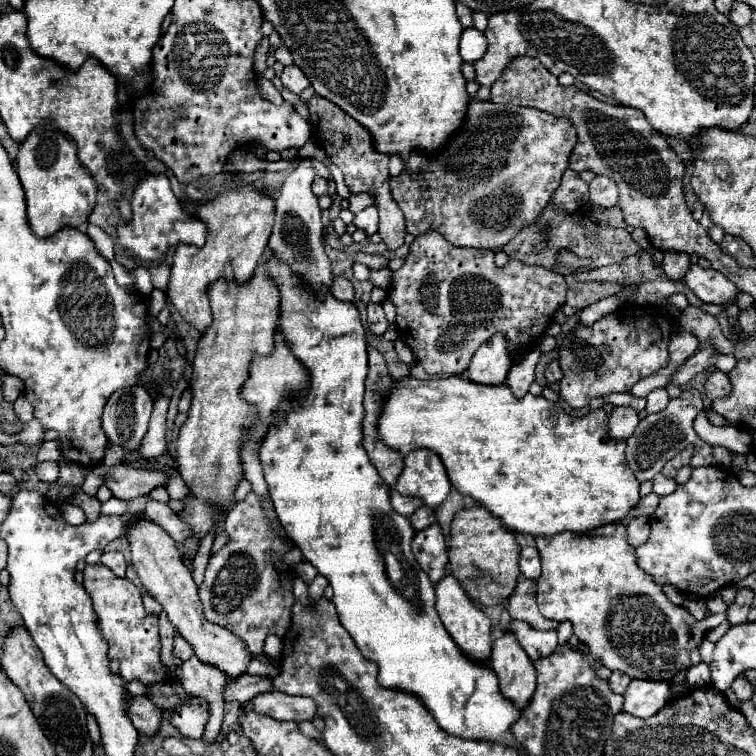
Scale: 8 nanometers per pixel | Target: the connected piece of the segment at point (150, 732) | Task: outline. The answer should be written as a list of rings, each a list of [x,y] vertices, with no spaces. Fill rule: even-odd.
[[[147,696],[143,698],[133,698],[133,702],[129,702],[129,716],[135,724],[135,728],[145,734],[145,736],[155,736],[161,720],[163,720],[163,710],[157,708]]]

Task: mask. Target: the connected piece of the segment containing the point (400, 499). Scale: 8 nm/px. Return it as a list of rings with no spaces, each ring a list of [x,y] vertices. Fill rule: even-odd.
[[[397,490],[391,492],[391,504],[393,504],[393,510],[403,514],[403,516],[411,516],[417,508],[421,508],[421,500],[417,498],[407,498],[407,496],[401,496]]]

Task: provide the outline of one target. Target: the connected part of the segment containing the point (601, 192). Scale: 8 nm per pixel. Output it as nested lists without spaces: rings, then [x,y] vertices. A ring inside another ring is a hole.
[[[595,176],[593,182],[589,184],[589,200],[595,206],[603,208],[613,208],[617,206],[617,184],[607,178],[607,176]]]

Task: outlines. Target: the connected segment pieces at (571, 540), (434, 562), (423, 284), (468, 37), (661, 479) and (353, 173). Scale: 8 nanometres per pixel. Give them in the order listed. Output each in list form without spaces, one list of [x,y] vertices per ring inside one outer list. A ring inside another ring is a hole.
[[[621,522],[605,524],[581,536],[561,532],[535,542],[543,564],[537,580],[541,614],[555,622],[571,622],[579,642],[609,670],[671,684],[675,674],[691,668],[691,648],[697,648],[711,628],[727,620],[727,614],[711,614],[697,624],[683,606],[671,604],[661,586],[635,564],[635,548],[629,546]]]
[[[431,524],[413,538],[413,552],[421,570],[437,584],[447,574],[447,548],[439,524]]]
[[[425,232],[411,244],[411,252],[405,258],[405,264],[393,272],[389,300],[397,308],[395,326],[399,340],[411,348],[417,364],[421,364],[427,374],[461,376],[477,348],[497,332],[505,336],[511,358],[517,358],[523,350],[537,348],[545,330],[553,322],[555,312],[565,304],[565,292],[565,278],[553,270],[527,266],[517,260],[509,260],[507,266],[497,268],[493,262],[493,250],[457,248],[449,244],[439,232]]]
[[[477,28],[463,30],[461,36],[461,56],[465,62],[477,62],[487,52],[487,38]]]
[[[657,474],[653,478],[653,492],[657,496],[665,496],[665,494],[671,494],[673,490],[677,488],[677,482],[673,478],[665,478],[663,474]]]
[[[315,94],[307,102],[307,106],[309,106],[309,124],[311,124],[313,138],[327,152],[331,162],[343,170],[345,184],[349,186],[351,194],[365,192],[375,198],[375,206],[381,216],[379,234],[381,234],[383,242],[387,244],[387,248],[391,248],[391,250],[399,248],[405,238],[405,220],[403,220],[401,208],[397,208],[397,202],[393,200],[391,190],[389,190],[389,170],[387,170],[389,156],[375,152],[371,134],[365,132],[365,128],[361,124],[357,124],[357,120],[353,120],[349,114],[345,114],[341,108],[337,108],[329,100]]]

